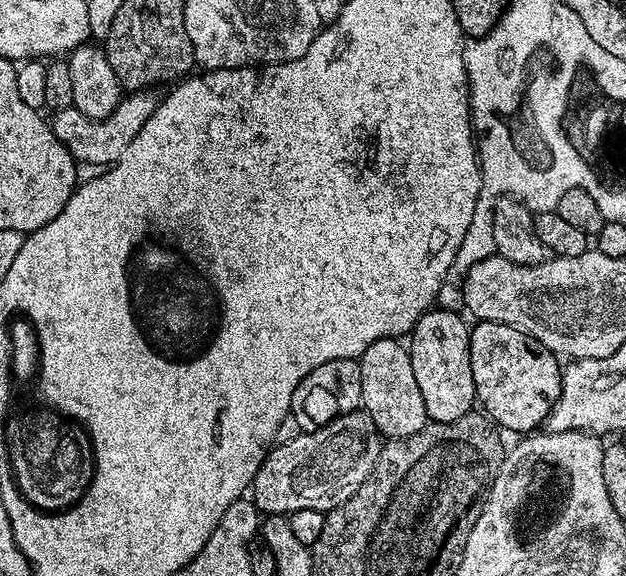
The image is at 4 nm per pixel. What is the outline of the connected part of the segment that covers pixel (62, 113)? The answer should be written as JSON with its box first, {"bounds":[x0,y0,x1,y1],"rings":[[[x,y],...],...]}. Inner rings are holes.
{"bounds":[49,89,161,166],"rings":[[[151,89],[128,92],[120,100],[113,115],[109,115],[104,121],[89,119],[74,107],[59,107],[54,110],[55,118],[50,118],[49,124],[53,135],[71,152],[76,162],[107,163],[112,166],[121,159],[121,155],[125,155],[125,147],[129,147],[129,143],[137,139],[149,115],[153,115],[153,111],[158,107],[161,97],[155,93],[158,92]]]}

